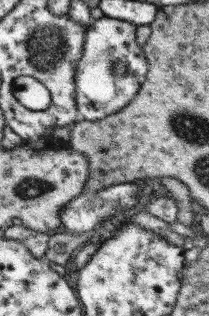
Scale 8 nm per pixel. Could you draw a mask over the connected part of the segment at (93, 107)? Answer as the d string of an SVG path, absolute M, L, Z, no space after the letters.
M101 17L85 31L83 56L77 61L75 79L76 107L80 117L97 121L125 108L139 92L148 73L144 50L137 44L137 25L129 21Z

